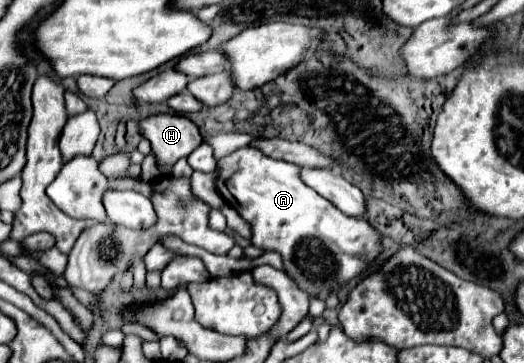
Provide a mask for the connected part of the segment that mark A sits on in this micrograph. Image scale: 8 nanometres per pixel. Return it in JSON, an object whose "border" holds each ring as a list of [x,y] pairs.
{"border":[[[245,147],[223,157],[217,163],[217,169],[221,171],[217,179],[217,189],[221,197],[225,199],[225,203],[235,207],[235,211],[239,211],[239,215],[247,223],[251,223],[251,229],[253,229],[251,243],[259,249],[279,251],[283,257],[285,273],[295,273],[289,277],[297,283],[301,291],[309,295],[309,299],[311,297],[325,299],[331,291],[337,291],[337,283],[349,283],[353,277],[367,271],[381,255],[383,243],[381,243],[379,231],[367,219],[343,215],[337,207],[333,207],[333,203],[329,203],[317,191],[307,187],[301,181],[299,165],[277,161],[257,151],[255,147]]]}

